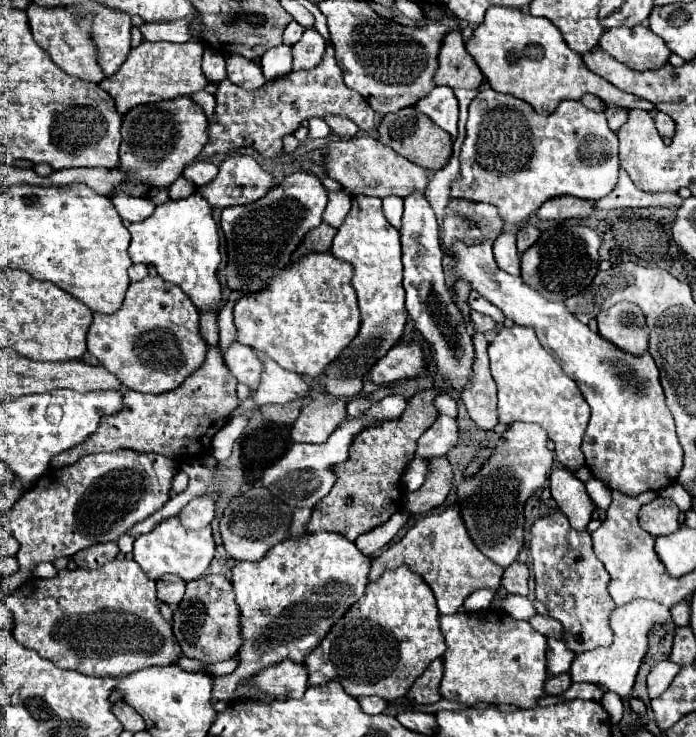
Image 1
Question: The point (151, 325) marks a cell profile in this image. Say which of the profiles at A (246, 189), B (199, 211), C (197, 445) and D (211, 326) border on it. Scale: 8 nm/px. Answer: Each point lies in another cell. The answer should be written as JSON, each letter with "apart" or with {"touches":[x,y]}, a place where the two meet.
{"A":"apart","B":{"touches":[181,289]},"C":{"touches":[174,387]},"D":{"touches":[199,330]}}

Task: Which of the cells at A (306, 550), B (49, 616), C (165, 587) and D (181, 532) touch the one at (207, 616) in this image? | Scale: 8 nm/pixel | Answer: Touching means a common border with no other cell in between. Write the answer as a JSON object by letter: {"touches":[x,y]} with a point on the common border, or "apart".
{"A":{"touches":[238,616]},"B":{"touches":[175,637]},"C":{"touches":[182,597]},"D":{"touches":[197,578]}}

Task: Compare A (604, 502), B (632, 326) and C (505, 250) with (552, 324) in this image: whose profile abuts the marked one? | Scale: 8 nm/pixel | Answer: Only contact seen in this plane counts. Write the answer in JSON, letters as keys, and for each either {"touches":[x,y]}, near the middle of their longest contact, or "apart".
{"A":{"touches":[603,482]},"B":{"touches":[620,347]},"C":{"touches":[498,265]}}

